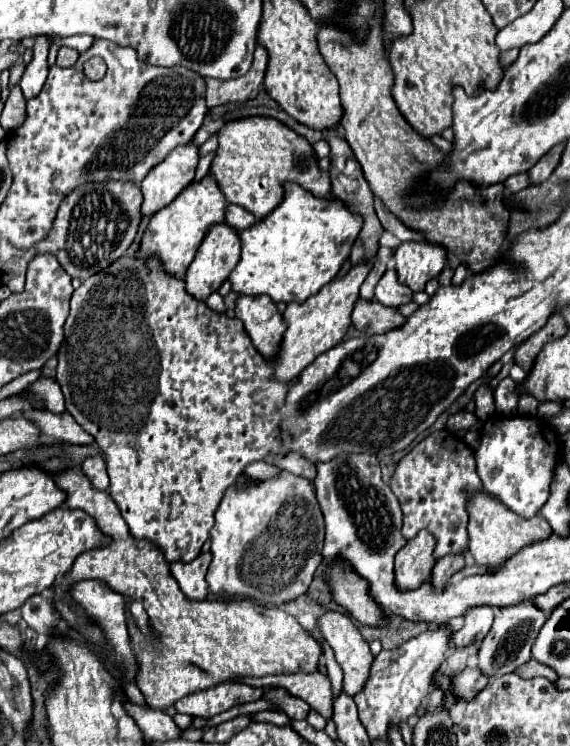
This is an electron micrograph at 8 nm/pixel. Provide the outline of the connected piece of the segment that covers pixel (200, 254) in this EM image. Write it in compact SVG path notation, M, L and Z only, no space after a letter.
M222 223L222 225L214 225L210 229L210 233L206 233L202 245L198 247L196 251L196 257L194 261L190 263L190 267L186 269L186 275L184 275L184 283L186 283L186 291L198 299L198 301L206 301L206 297L214 291L218 291L218 287L228 279L228 275L232 273L232 269L236 267L240 259L240 239L238 239L238 233Z

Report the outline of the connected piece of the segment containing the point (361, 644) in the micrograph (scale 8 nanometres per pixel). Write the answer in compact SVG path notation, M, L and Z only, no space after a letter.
M328 611L318 619L318 623L324 639L334 649L338 665L344 671L344 691L350 695L360 693L374 661L368 643L362 639L358 627L354 627L354 623L342 613Z

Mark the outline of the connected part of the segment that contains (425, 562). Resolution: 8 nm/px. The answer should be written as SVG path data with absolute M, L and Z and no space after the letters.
M422 529L416 537L412 537L396 555L396 585L400 589L418 589L424 577L430 577L434 559L436 539L432 533Z

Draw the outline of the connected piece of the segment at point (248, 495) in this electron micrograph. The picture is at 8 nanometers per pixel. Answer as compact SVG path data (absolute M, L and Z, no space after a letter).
M280 471L272 479L248 483L244 487L228 487L214 515L216 523L210 529L212 553L200 553L194 561L170 563L170 571L178 581L180 589L190 599L204 599L208 593L208 585L212 593L228 593L242 595L262 603L286 603L300 595L304 595L312 583L316 567L322 563L320 549L324 543L324 519L314 495L314 487L308 479L292 475L288 471Z

